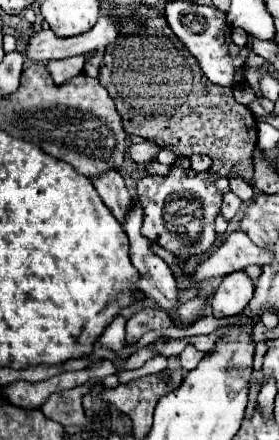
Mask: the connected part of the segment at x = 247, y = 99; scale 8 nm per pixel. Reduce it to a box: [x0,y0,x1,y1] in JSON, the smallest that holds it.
[233,85,257,106]

